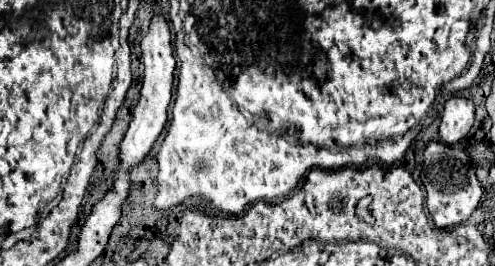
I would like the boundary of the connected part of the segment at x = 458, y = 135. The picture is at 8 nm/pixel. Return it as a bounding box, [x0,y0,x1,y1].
[440,96,476,144]

